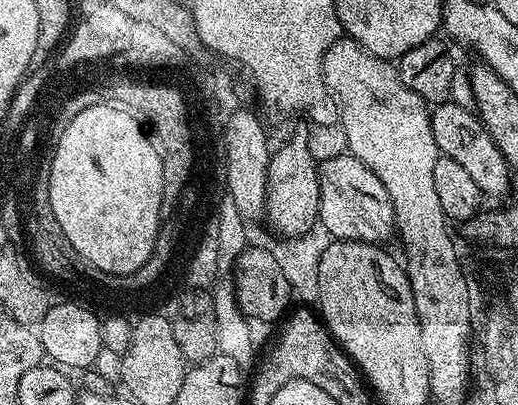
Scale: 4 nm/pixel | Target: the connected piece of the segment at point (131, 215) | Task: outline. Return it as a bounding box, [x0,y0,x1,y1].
[49,110,161,274]

